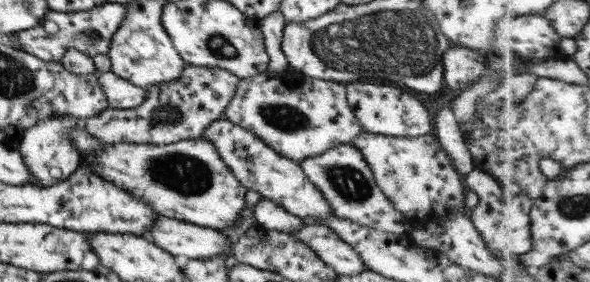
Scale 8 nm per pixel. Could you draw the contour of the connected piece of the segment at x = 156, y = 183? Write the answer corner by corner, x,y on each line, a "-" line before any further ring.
83,122
75,126
71,132
73,145
77,147
81,158
93,153
93,160
89,162
94,173
103,180
113,182
118,188
141,197
145,204
149,203
153,211
167,218
181,220
189,224
225,230
237,226
241,220
241,212
245,208
245,196
248,189
234,178
231,170
225,165
217,153
217,147
205,137
198,139
180,140
179,142
166,145
155,144
99,144
97,138
93,138

